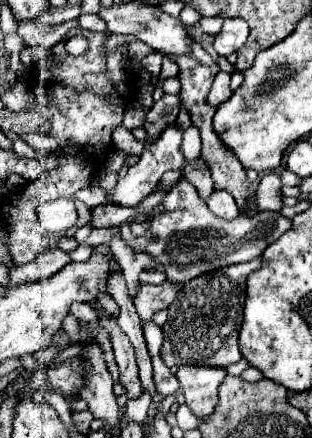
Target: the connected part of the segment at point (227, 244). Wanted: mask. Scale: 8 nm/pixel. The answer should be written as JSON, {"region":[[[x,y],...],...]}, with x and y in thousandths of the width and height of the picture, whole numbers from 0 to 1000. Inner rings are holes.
{"region":[[[580,406],[561,429],[522,452],[522,484],[490,498],[484,530],[497,548],[401,539],[426,571],[458,571],[497,584],[522,603],[522,626],[548,648],[587,648],[606,635],[644,630],[651,621],[676,621],[715,612],[715,603],[766,603],[798,598],[830,584],[875,548],[888,548],[920,521],[933,521],[933,502],[901,493],[894,484],[824,484],[817,493],[760,493],[753,502],[696,498],[657,466],[657,457],[631,443],[631,429]],[[785,530],[843,530],[837,543],[785,543]]]}

